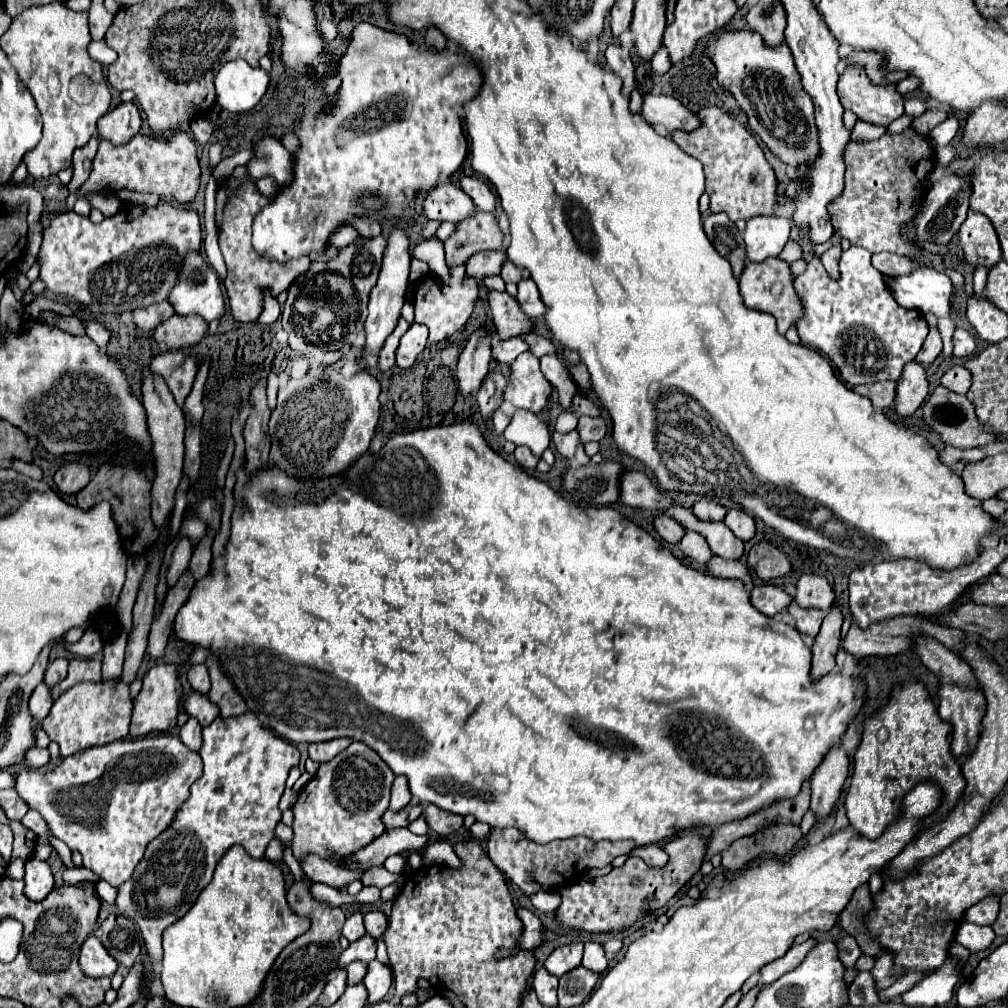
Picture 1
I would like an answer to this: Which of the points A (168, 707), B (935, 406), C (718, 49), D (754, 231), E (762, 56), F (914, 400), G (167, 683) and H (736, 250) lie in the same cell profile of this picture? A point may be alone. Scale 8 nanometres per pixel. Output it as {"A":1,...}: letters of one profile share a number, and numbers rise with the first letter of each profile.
{"A":1,"B":2,"C":3,"D":4,"E":3,"F":5,"G":1,"H":6}

